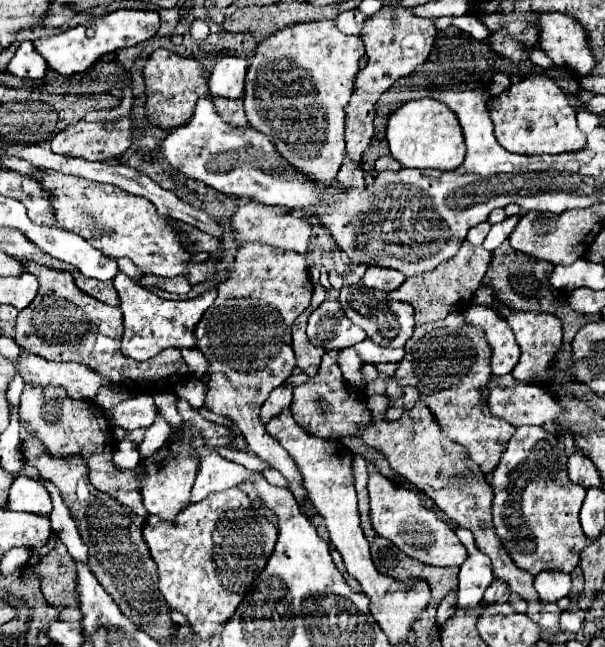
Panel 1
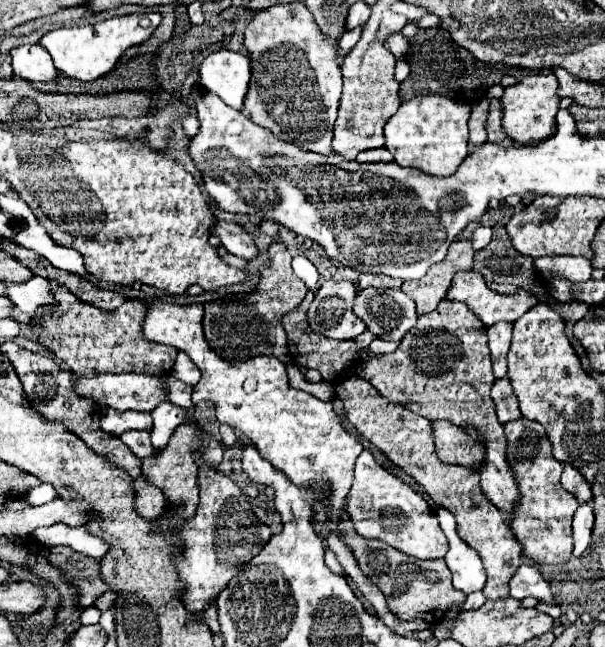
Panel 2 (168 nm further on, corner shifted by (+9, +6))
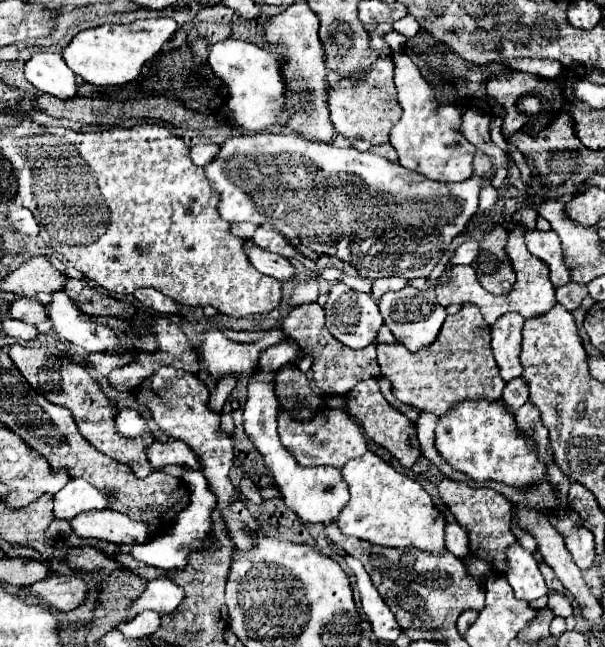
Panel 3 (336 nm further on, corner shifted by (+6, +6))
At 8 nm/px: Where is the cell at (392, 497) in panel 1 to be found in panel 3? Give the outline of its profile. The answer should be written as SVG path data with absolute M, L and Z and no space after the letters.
M372 452L348 460L340 470L342 480L350 486L350 502L342 510L336 524L348 536L362 538L370 544L380 546L414 546L426 552L440 554L444 546L444 516L432 504L430 494L420 486L418 480L412 480L396 472L390 464L378 458Z

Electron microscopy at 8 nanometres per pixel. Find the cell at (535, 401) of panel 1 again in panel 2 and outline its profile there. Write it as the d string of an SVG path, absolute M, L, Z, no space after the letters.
M497 378L493 388L491 388L491 398L495 402L495 410L497 410L497 418L499 422L509 422L509 420L519 420L521 418L521 410L519 410L519 402L517 396L509 384L507 378Z

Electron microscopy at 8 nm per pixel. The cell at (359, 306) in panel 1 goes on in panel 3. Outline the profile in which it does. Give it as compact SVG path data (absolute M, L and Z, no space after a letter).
M406 286L400 292L388 292L380 298L378 308L384 316L384 324L394 332L396 340L404 344L410 352L420 352L428 348L428 344L436 342L436 336L446 320L446 308L436 302L436 292L434 290L418 290Z

